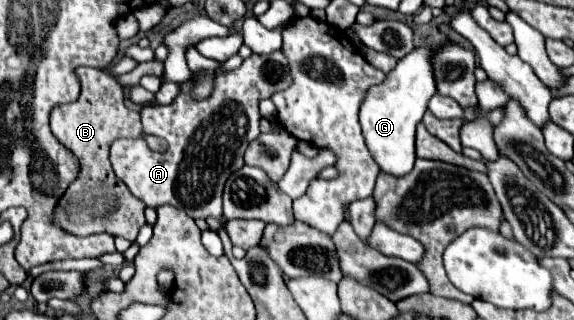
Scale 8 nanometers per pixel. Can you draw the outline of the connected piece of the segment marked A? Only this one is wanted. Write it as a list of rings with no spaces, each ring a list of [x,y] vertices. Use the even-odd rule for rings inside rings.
[[[277,50],[269,56],[251,54],[243,64],[227,74],[215,76],[215,90],[209,98],[195,102],[189,94],[191,80],[183,84],[183,92],[169,104],[161,108],[143,108],[141,120],[143,120],[143,132],[153,134],[159,138],[165,138],[169,142],[169,148],[165,152],[153,152],[147,148],[147,144],[139,140],[115,140],[111,144],[111,164],[115,174],[127,184],[127,188],[145,202],[149,208],[159,208],[161,204],[173,204],[173,208],[183,210],[191,218],[219,218],[223,214],[223,188],[227,178],[239,170],[243,162],[243,152],[251,140],[259,136],[259,108],[257,102],[261,98],[269,98],[273,92],[281,92],[293,84],[293,76],[289,72],[289,60],[287,56]]]

